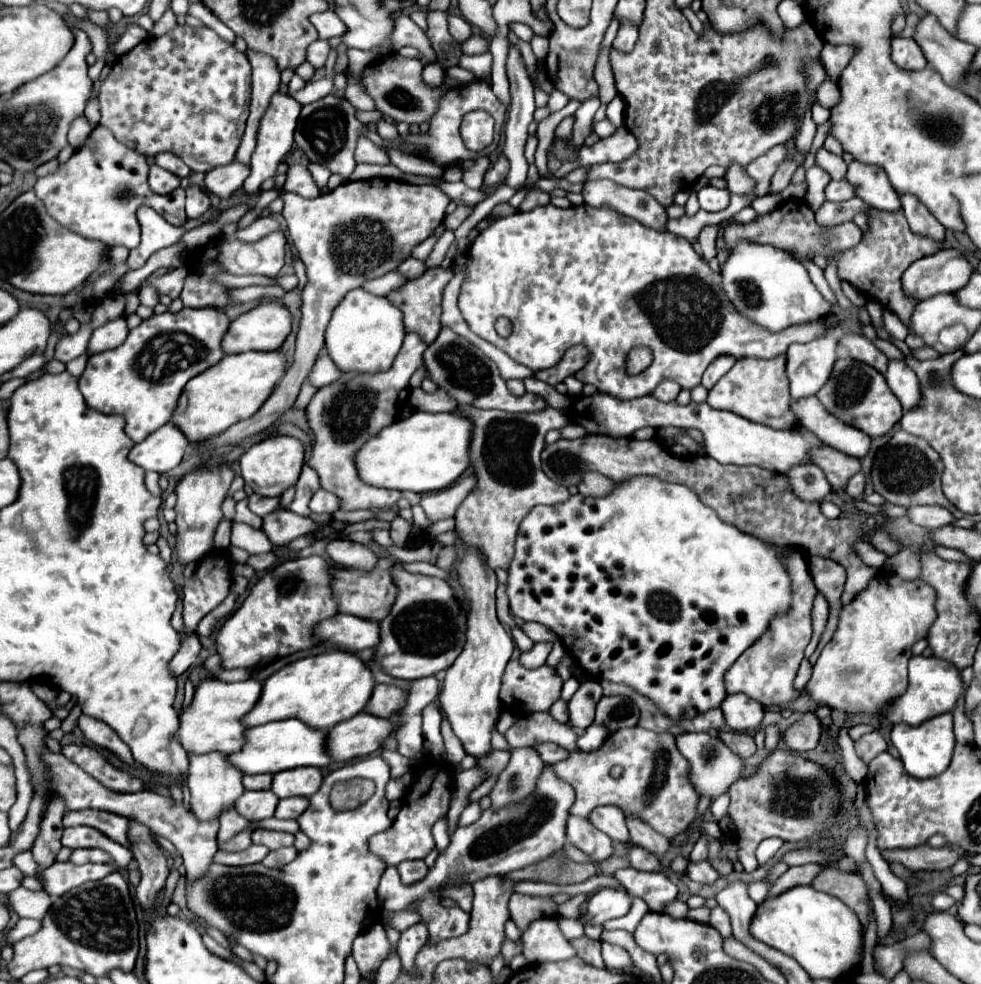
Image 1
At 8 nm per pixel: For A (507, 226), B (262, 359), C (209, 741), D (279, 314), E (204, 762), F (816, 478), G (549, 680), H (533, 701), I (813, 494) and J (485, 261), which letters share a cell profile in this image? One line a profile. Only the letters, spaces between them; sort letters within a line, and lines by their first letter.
A J
B
C
D
E
F I
G H

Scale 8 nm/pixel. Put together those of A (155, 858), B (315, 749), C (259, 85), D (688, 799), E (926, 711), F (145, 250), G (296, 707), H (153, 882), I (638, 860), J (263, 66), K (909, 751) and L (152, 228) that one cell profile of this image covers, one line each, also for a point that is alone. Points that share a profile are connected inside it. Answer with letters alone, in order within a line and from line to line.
A H
B
C J
D
E
F L
G
I
K

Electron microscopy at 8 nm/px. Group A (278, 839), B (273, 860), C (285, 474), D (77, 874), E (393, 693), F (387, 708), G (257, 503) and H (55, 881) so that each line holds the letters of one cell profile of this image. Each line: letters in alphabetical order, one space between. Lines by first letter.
A
B
C
D H
E F
G

